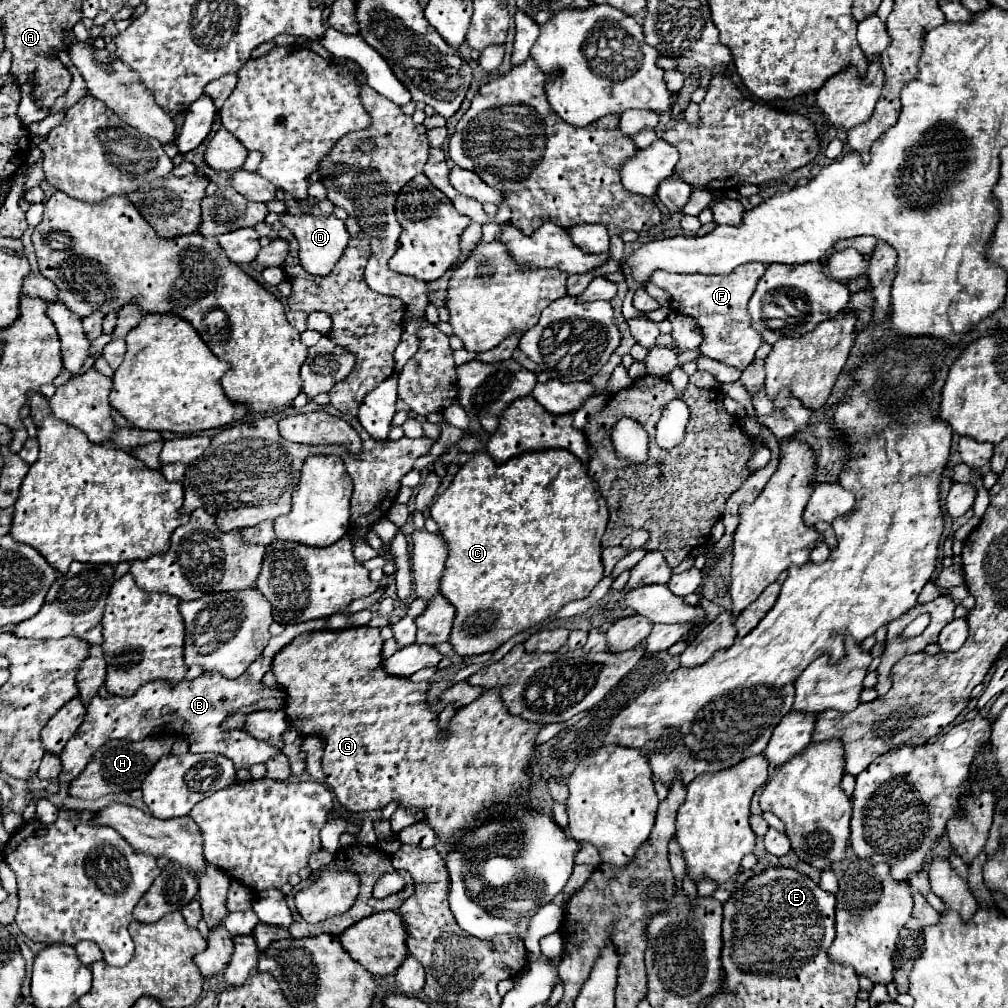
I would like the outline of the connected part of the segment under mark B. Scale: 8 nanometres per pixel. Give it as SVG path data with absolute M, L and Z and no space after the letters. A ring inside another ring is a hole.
M258 657L248 669L246 675L240 679L226 681L220 673L202 673L196 681L180 681L176 685L168 685L164 681L152 681L146 683L136 695L124 699L124 697L112 697L108 701L96 697L88 705L88 715L84 719L84 725L80 725L78 735L74 735L60 759L62 759L62 771L58 775L60 783L70 783L74 781L88 765L92 755L104 745L104 739L126 739L126 741L140 741L148 735L152 735L152 729L160 729L166 733L170 727L174 731L180 731L182 735L188 737L190 741L190 751L192 753L222 753L228 757L236 769L250 769L256 763L266 763L274 757L278 757L282 751L268 741L258 741L246 735L240 729L218 733L216 737L216 723L222 723L232 711L238 707L250 705L262 697L276 697L278 689L276 687L264 687L262 677L266 671L270 671L272 659L268 657ZM160 719L164 723L160 723Z

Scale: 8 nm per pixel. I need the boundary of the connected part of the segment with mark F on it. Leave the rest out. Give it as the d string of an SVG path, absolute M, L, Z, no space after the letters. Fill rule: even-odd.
M746 263L746 265L736 267L728 275L668 273L668 271L658 269L652 273L650 283L670 293L672 297L670 305L674 311L688 315L698 323L704 335L704 341L700 345L702 355L722 361L726 365L732 365L738 371L744 371L752 363L758 347L762 345L760 333L752 329L750 319L748 319L748 299L752 297L764 271L766 271L764 263Z

